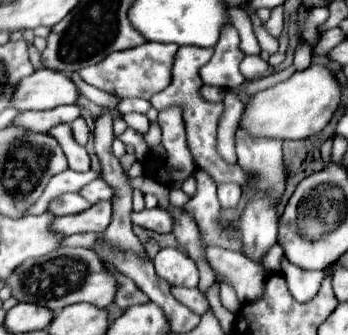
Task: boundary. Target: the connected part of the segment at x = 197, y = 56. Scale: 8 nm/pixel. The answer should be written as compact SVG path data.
M180 46L176 52L176 62L174 62L174 70L172 70L172 84L168 88L164 88L162 92L158 92L150 102L154 108L170 108L170 106L180 106L182 108L182 118L184 118L184 126L186 126L186 140L188 140L188 148L194 156L194 162L198 168L210 172L210 176L214 176L216 184L222 182L236 182L236 184L244 184L246 176L242 172L242 168L238 164L226 164L218 154L216 154L216 128L218 128L218 118L224 110L222 102L208 102L202 98L200 88L202 88L202 80L198 76L198 70L212 58L212 48L200 48L200 46Z

